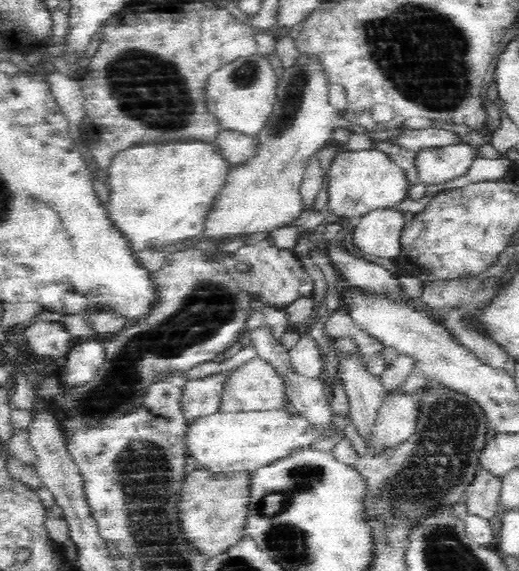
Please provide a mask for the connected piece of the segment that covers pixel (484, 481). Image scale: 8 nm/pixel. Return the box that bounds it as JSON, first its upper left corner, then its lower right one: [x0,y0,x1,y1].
[463,468,501,520]

